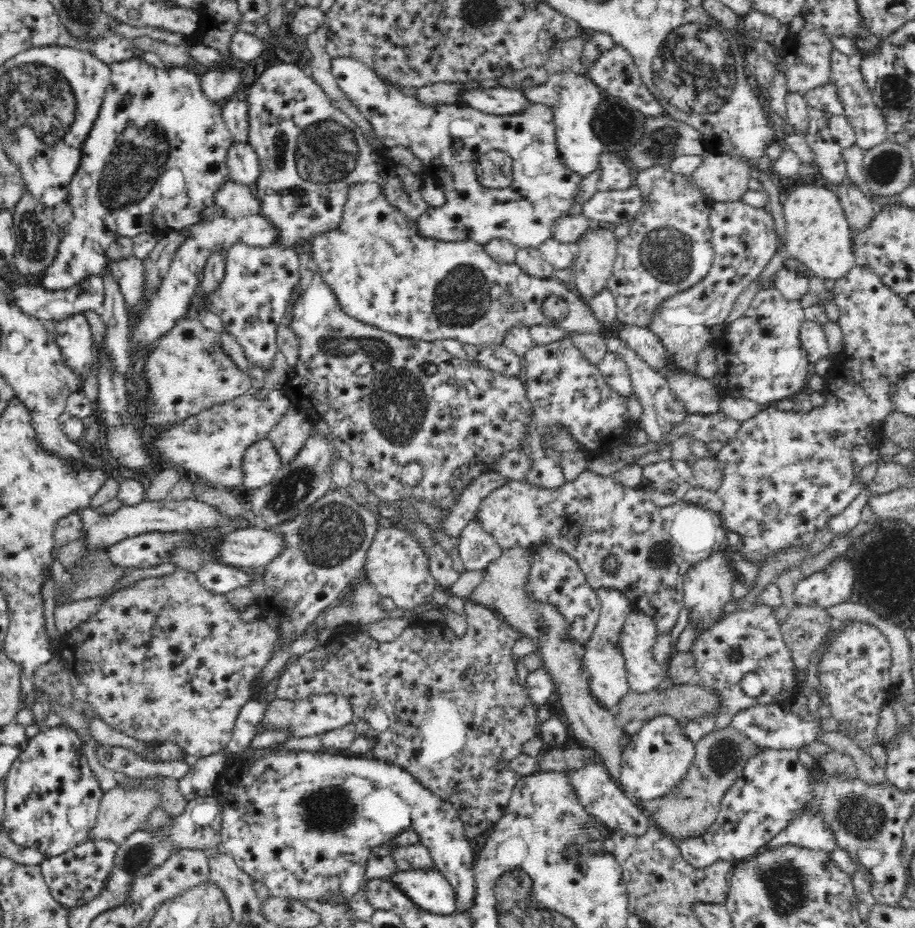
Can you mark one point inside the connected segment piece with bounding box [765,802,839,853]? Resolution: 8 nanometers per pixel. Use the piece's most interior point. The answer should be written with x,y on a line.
808,828

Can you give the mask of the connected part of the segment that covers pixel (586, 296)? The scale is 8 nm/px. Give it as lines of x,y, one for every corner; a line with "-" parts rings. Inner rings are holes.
600,224
576,244
572,280
580,299
588,302
606,288
616,260
616,237
612,227

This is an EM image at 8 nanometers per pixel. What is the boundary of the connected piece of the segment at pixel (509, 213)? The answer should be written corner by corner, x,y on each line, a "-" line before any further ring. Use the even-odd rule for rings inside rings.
339,57
331,60
331,73
337,80
340,90
350,99
350,103
361,112
372,126
382,149
404,147
410,149
422,161
424,175
433,178
436,186
444,191
446,200
442,206
429,207
416,220
420,235
443,241
471,240
481,245
494,238
509,240
517,247
539,247
551,236
556,219
568,216
574,198
579,193
584,176
568,170
561,160
557,145
552,109
546,105
529,106
526,114
520,116
492,116
480,112
466,104
427,105
415,95
402,93
379,77
370,67
354,58
-
489,150
503,150
513,160
513,181
508,188
486,188
480,184
475,171
476,161

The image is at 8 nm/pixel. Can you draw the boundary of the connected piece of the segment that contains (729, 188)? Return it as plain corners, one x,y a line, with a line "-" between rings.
721,153
705,155
701,165
689,176
692,184
697,184
712,200
712,203
742,201
744,193
748,191
750,180
749,167
745,161

